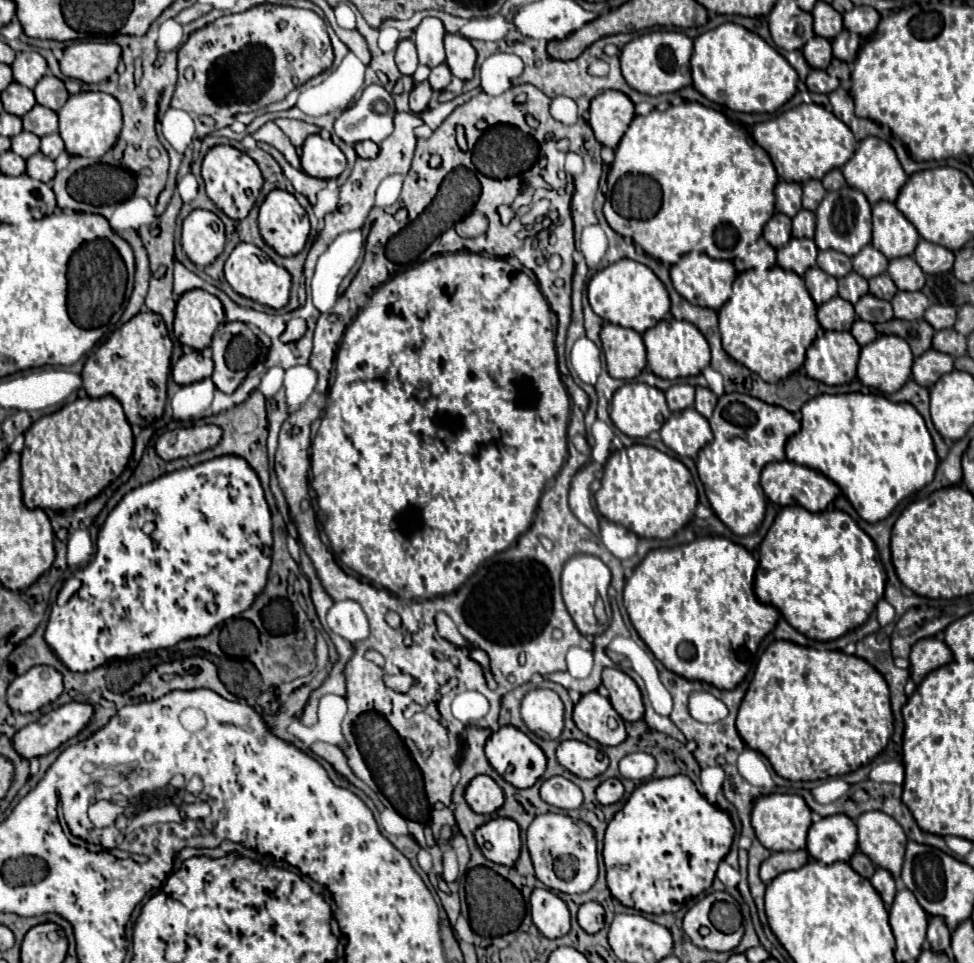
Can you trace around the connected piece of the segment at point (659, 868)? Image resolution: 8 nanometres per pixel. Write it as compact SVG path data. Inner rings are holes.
M670 776L660 780L650 780L638 786L630 800L620 812L614 814L606 828L604 838L604 864L606 878L612 896L626 908L634 908L646 914L666 914L678 912L688 900L700 896L712 886L716 868L720 860L728 854L734 840L734 826L726 812L712 806L694 786L694 782L684 776Z

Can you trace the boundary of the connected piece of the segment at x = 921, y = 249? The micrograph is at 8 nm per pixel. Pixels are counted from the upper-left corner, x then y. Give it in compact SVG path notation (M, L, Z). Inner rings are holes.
M920 238L912 258L918 262L918 266L926 272L926 274L936 274L936 272L948 272L954 264L954 254L950 250L946 250L940 244L928 242L924 238Z

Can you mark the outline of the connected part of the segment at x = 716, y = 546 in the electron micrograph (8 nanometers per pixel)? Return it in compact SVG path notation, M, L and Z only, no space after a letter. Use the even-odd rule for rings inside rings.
M704 536L678 548L650 550L626 580L624 606L640 638L670 672L688 680L708 682L722 690L732 690L744 680L762 638L778 622L778 610L756 600L752 586L756 566L758 562L744 546L724 536ZM682 646L686 646L688 652L680 654Z

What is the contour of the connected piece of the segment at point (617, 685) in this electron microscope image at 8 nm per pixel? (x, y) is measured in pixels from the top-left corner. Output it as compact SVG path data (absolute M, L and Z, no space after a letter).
M604 668L602 684L608 690L610 704L626 722L642 720L644 716L642 694L640 694L638 684L628 674L616 668Z

